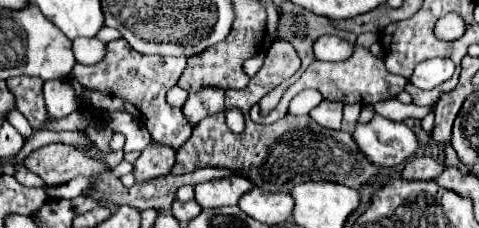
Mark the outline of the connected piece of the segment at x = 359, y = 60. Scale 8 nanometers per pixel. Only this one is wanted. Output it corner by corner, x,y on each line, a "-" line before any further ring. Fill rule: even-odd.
355,46
355,52
349,60
345,62
313,62
305,72
303,76
283,94
281,102
267,114
262,116
260,114
260,108
258,104
253,106
250,110
250,117
254,122
261,124
272,124
277,122
279,118
283,118
287,114
287,106
289,106
289,100
305,90
305,88
313,88
313,90
319,90
323,94
325,100
331,100
331,102
345,102
345,104
375,104
379,100
391,100
391,98
397,98
399,92
403,92
405,88
405,78
403,76
395,76
391,72
387,72
383,60
375,58
369,50
361,48
361,46

